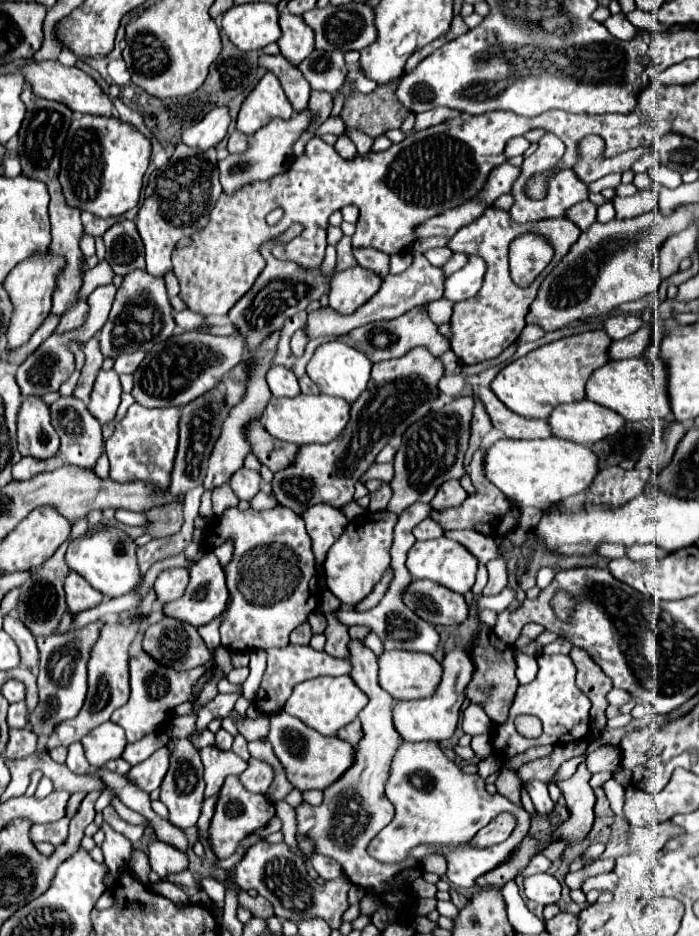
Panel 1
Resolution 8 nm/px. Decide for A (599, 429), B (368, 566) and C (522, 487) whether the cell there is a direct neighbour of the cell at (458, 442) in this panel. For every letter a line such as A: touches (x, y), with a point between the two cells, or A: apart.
A: apart
B: touches (391, 511)
C: apart

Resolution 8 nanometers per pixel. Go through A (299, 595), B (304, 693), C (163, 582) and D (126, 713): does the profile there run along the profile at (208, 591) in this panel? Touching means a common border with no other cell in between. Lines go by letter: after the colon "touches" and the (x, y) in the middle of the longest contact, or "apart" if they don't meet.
A: touches (226, 588)
B: apart
C: touches (182, 593)
D: touches (210, 621)

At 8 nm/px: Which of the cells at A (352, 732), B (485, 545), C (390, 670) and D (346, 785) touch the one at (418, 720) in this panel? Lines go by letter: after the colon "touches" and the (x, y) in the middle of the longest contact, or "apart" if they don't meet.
A: apart
B: apart
C: touches (430, 693)
D: touches (393, 722)

